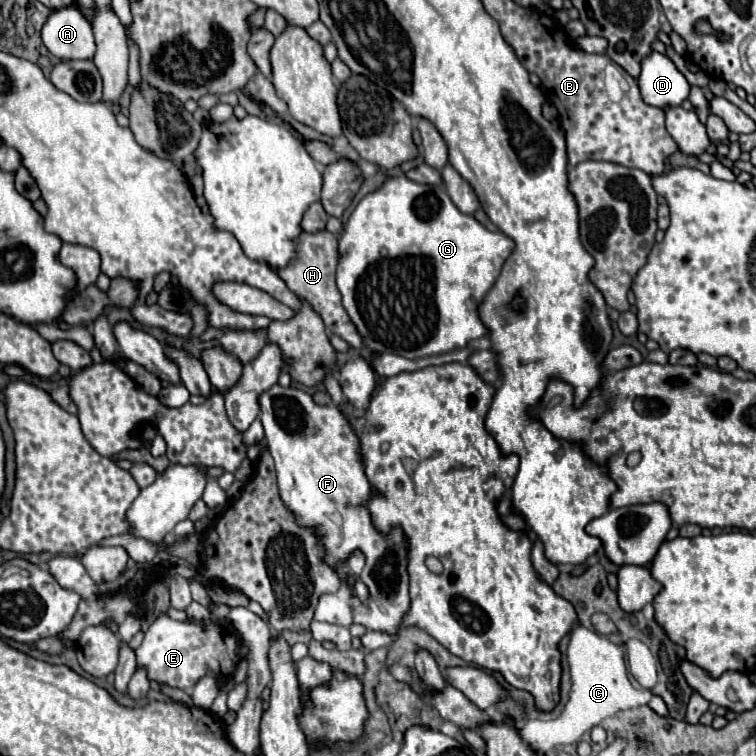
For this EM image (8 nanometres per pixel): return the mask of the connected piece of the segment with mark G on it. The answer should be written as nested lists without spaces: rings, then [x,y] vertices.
[[[404,174],[384,180],[380,188],[360,200],[338,244],[338,290],[348,316],[364,338],[364,348],[398,354],[408,360],[444,354],[488,334],[478,316],[478,304],[494,286],[506,258],[514,250],[512,238],[502,232],[490,232],[474,216],[460,212],[444,186],[418,184]]]

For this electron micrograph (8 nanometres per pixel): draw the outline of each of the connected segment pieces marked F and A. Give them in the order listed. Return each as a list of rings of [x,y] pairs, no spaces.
[[[280,384],[272,386],[272,390],[264,392],[260,396],[260,410],[262,410],[262,424],[266,430],[266,444],[270,444],[270,454],[276,464],[278,474],[278,490],[284,506],[292,512],[294,520],[302,528],[310,528],[318,542],[324,548],[324,562],[336,570],[336,564],[342,560],[348,560],[352,552],[360,550],[364,554],[364,570],[360,576],[350,576],[348,586],[354,586],[356,580],[362,580],[368,586],[370,598],[368,602],[360,602],[352,594],[352,616],[356,624],[362,624],[368,630],[386,632],[386,634],[398,634],[404,614],[410,608],[410,596],[408,596],[408,540],[402,532],[402,528],[394,526],[388,534],[378,532],[372,524],[372,516],[368,510],[370,498],[374,498],[378,492],[370,484],[364,464],[362,464],[362,452],[360,452],[360,438],[350,426],[348,418],[340,412],[336,406],[318,406],[310,394],[298,388],[282,388]]]
[[[74,6],[50,14],[42,28],[42,42],[60,60],[92,60],[96,52],[92,26]]]

